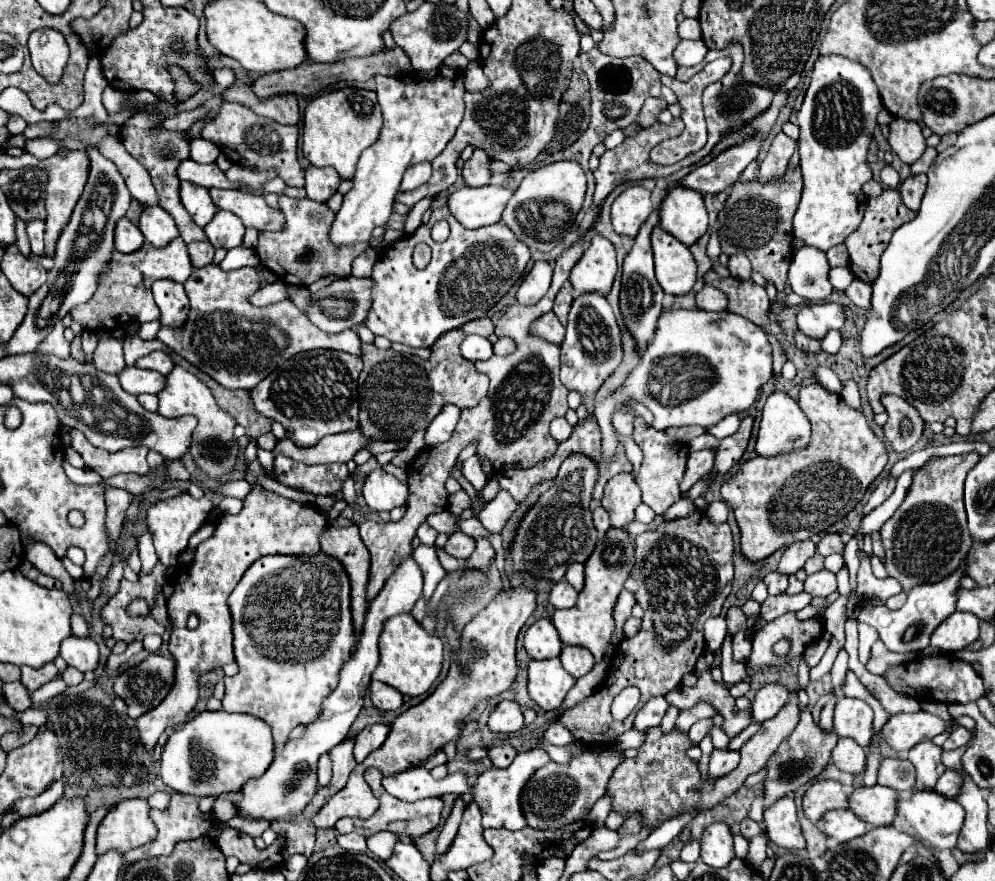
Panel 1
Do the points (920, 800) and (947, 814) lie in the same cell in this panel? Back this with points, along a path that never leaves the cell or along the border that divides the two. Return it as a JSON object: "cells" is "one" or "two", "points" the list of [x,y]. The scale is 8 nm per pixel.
{"cells":"one","points":[[934,809]]}

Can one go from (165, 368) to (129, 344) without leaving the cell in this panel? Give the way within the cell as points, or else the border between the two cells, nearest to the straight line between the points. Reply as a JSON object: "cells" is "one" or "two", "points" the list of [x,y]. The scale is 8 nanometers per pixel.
{"cells":"two","points":[[135,366],[135,363],[139,359],[142,359],[143,357],[150,355],[153,351],[162,351],[170,355]]}

